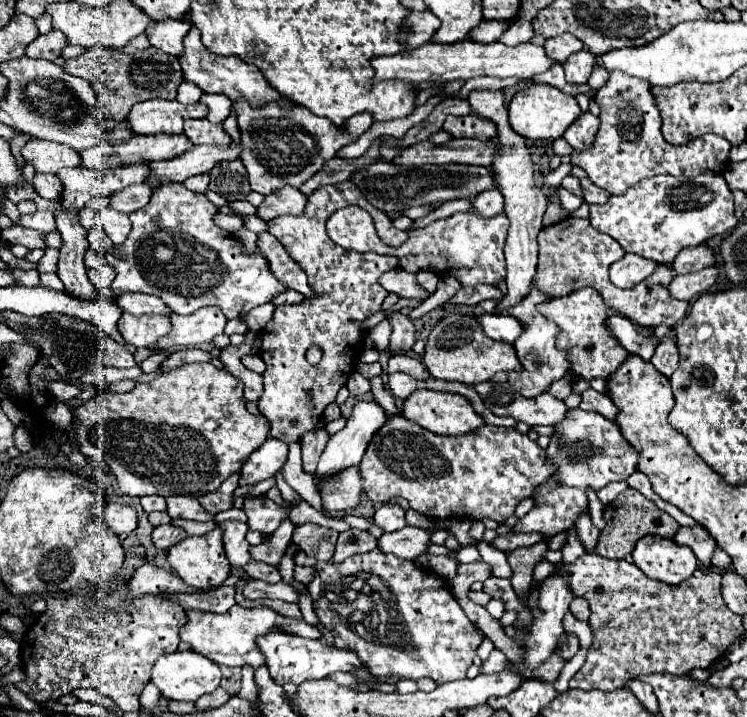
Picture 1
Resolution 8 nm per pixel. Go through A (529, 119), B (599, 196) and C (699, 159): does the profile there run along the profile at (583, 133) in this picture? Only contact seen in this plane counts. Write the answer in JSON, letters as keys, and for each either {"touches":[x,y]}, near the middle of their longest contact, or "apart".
{"A":{"touches":[571,123]},"B":"apart","C":{"touches":[594,137]}}

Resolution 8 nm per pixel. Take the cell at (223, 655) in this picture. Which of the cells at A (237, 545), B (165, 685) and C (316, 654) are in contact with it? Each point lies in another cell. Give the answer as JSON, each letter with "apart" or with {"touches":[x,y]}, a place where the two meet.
{"A":"apart","B":{"touches":[205,656]},"C":{"touches":[280,631]}}

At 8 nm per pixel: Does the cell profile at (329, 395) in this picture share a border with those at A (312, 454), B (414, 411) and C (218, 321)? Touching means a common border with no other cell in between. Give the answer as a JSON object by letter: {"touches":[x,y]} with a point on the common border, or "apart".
{"A":{"touches":[308,430]},"B":"apart","C":"apart"}

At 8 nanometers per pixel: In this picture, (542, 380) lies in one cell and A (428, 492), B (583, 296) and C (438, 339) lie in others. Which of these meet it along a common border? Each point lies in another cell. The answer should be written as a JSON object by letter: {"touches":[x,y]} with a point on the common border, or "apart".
{"A":"apart","B":{"touches":[557,330]},"C":{"touches":[518,360]}}

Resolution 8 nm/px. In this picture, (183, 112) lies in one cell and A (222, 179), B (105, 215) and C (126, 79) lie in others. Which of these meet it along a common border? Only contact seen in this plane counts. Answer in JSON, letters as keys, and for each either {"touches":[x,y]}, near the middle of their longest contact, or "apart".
{"A":"apart","B":"apart","C":{"touches":[145,101]}}

